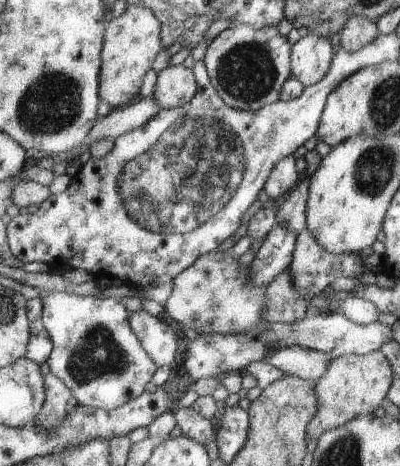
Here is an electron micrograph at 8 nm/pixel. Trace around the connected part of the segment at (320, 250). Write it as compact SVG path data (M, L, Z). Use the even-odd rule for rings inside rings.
M304 228L304 230L300 232L300 235L298 235L293 262L289 268L292 272L292 278L294 278L294 284L296 284L296 290L298 290L310 304L318 294L323 294L324 290L327 290L336 278L358 277L364 273L373 273L374 275L384 273L374 272L374 270L368 266L367 260L365 259L366 257L367 253L333 254L316 240L316 236L312 234L310 228Z

